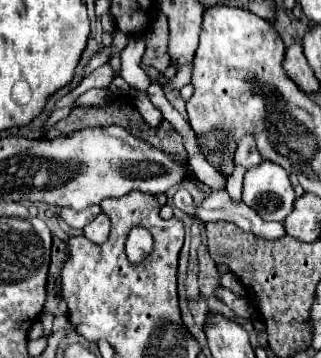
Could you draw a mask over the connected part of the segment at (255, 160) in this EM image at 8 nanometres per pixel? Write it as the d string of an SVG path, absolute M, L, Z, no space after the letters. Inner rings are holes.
M244 137L238 145L238 151L234 155L234 167L244 167L246 171L260 165L262 163L262 157L260 153L256 151L256 143L254 143L254 137Z

